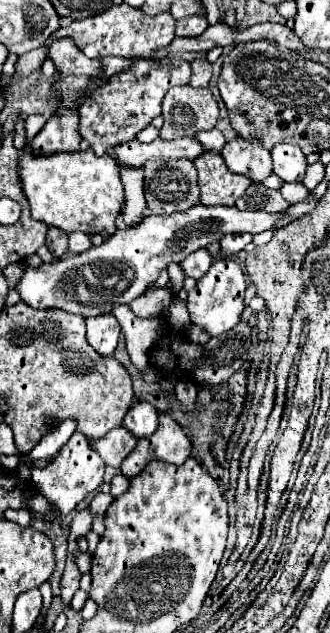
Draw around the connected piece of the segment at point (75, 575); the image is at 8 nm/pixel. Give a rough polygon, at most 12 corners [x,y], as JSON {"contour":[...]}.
{"contour":[[66,559],[60,581],[60,597],[64,607],[80,589],[82,573],[74,559]]}

